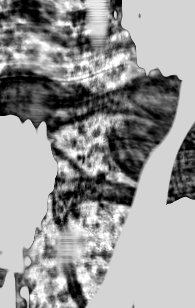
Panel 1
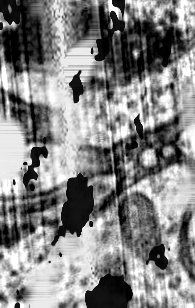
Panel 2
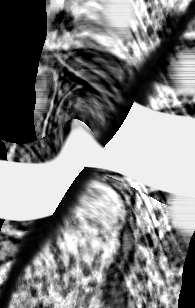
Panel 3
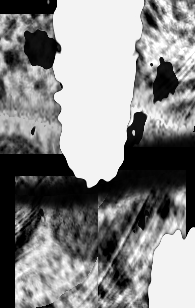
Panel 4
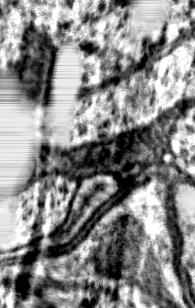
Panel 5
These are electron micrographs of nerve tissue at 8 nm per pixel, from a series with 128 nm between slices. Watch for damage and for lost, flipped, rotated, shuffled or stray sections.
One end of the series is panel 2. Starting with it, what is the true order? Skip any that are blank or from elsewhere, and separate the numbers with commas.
2, 5, 4, 3, 1

